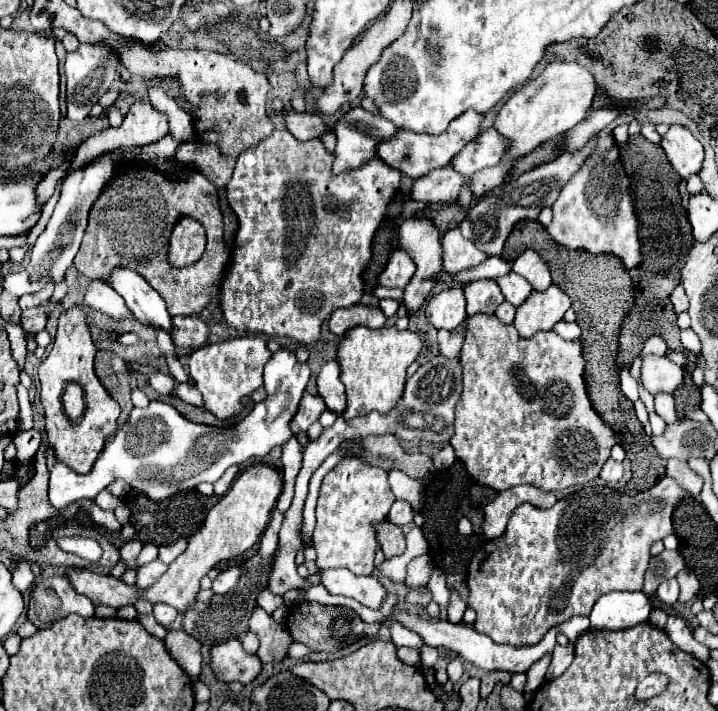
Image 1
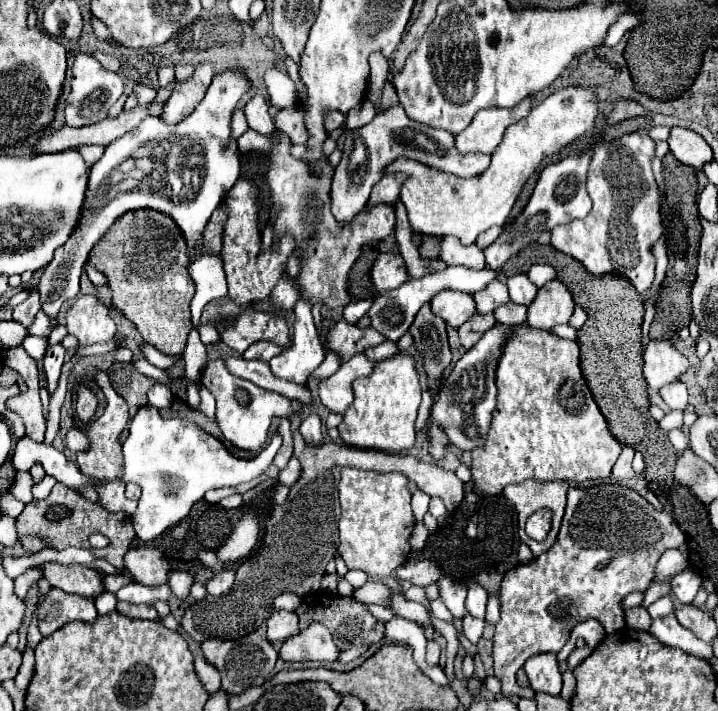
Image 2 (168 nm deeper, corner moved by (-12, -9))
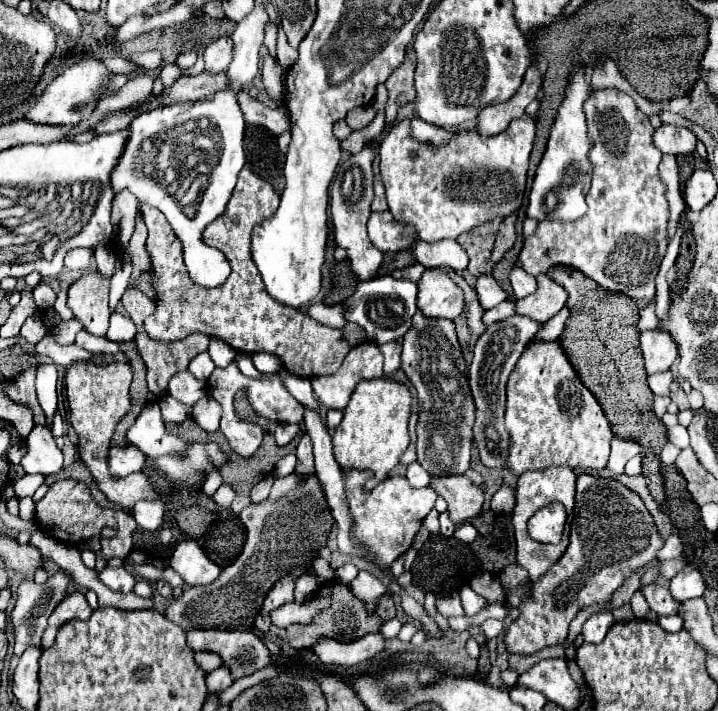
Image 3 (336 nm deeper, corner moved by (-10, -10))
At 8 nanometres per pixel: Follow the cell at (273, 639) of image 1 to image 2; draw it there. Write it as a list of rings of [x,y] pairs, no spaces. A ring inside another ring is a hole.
[[[318,622],[310,624],[296,636],[288,638],[280,648],[280,658],[290,662],[306,662],[306,660],[336,662],[338,656],[340,650],[336,648],[332,636],[328,634],[328,628]]]

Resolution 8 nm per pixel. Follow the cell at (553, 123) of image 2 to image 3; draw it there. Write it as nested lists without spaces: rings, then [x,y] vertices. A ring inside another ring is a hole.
[[[522,115],[514,119],[510,127],[496,137],[478,137],[472,129],[458,129],[458,137],[448,147],[430,147],[410,139],[410,125],[396,125],[390,135],[380,145],[380,181],[386,189],[386,199],[392,215],[406,225],[416,229],[416,237],[428,243],[438,239],[458,239],[458,235],[490,223],[498,217],[514,213],[522,205],[522,195],[526,187],[528,155],[534,145],[536,117]]]

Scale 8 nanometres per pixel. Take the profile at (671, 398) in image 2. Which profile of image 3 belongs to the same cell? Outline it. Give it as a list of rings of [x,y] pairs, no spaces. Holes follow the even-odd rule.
[[[664,371],[664,373],[656,373],[648,377],[648,385],[652,389],[654,395],[662,395],[668,397],[670,395],[670,385],[672,385],[672,371]]]

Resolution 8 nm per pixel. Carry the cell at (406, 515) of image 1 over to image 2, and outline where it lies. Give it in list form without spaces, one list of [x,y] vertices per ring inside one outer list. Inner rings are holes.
[[[416,488],[416,490],[412,492],[412,510],[414,510],[414,518],[416,518],[416,522],[420,522],[422,516],[426,514],[426,510],[428,510],[428,502],[430,502],[430,496],[428,496],[426,492],[422,492],[420,488]]]

